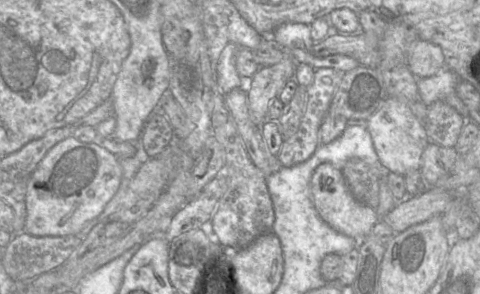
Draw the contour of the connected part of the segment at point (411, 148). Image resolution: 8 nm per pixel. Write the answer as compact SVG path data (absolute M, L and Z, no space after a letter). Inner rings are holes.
M387 96L367 120L367 129L381 164L389 172L405 176L409 171L420 170L422 154L429 144L429 139L425 125L404 102Z

